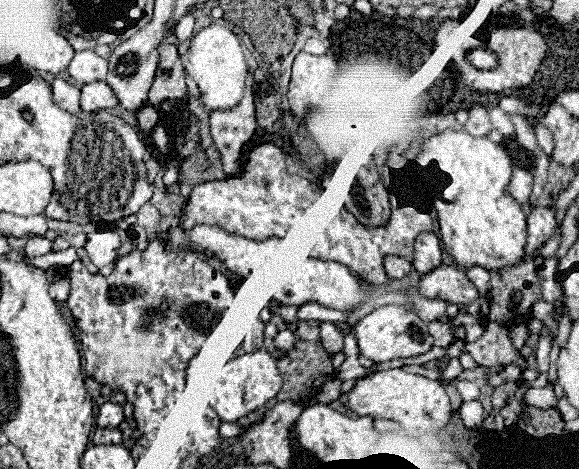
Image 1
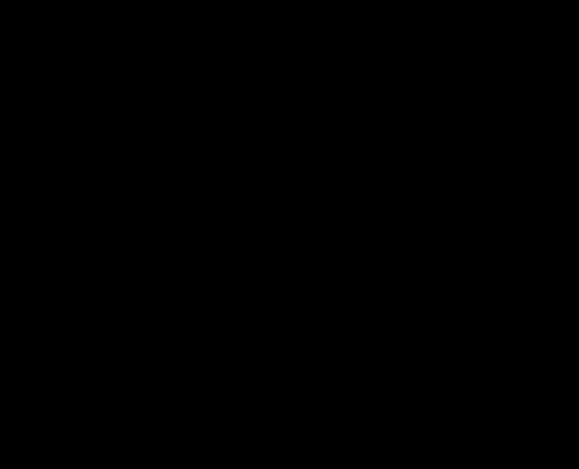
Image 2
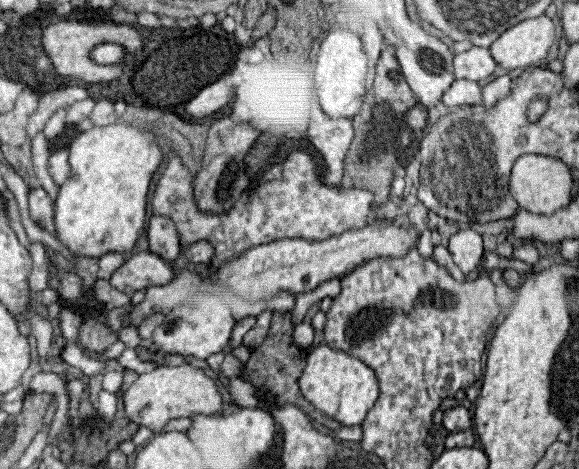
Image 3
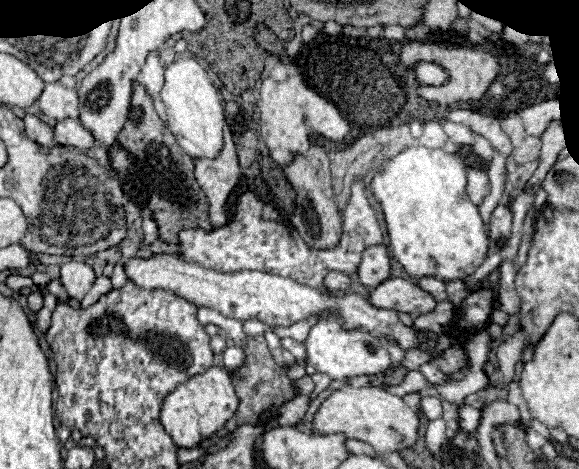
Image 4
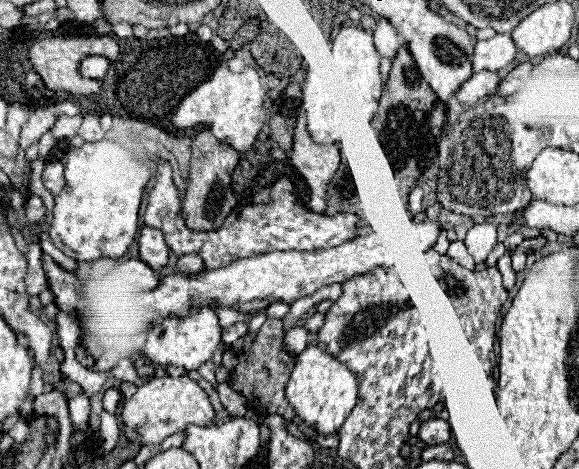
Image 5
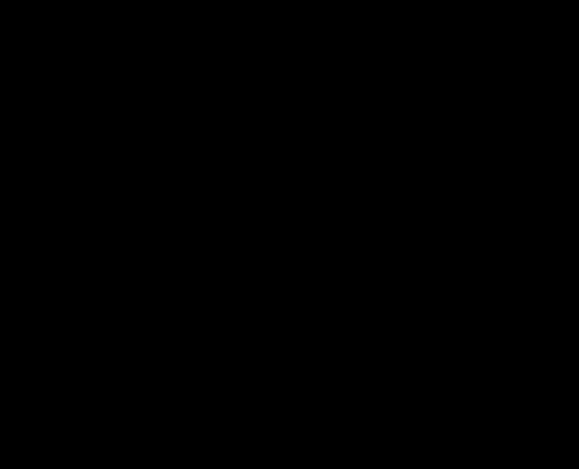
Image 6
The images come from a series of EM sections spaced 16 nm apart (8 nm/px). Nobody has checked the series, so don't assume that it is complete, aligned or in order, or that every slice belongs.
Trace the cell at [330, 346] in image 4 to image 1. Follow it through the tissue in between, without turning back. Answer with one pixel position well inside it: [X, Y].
[389, 333]

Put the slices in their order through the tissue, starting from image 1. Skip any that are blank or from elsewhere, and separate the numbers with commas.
1, 3, 4, 5

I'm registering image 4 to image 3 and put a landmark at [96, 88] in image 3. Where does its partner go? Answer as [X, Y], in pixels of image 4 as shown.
[441, 109]

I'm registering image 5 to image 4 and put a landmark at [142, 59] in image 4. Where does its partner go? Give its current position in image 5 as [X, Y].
[395, 22]

